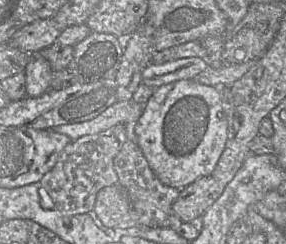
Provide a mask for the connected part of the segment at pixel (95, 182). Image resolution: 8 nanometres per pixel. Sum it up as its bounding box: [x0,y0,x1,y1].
[39,134,122,217]

